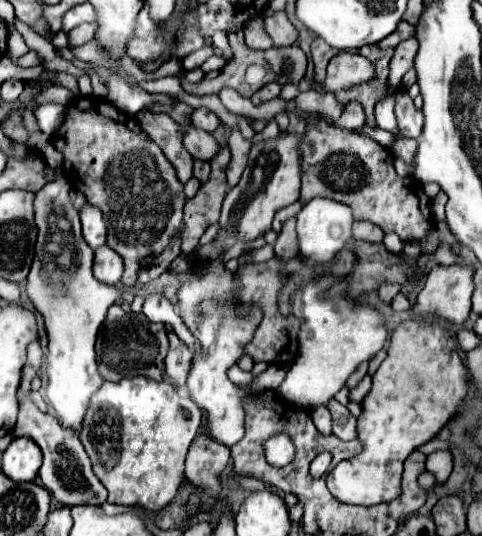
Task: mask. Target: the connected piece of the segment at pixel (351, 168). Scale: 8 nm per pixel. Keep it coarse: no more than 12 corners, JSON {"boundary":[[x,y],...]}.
{"boundary":[[316,122],[302,204],[348,204],[402,242],[426,240],[430,198],[366,136]]}

